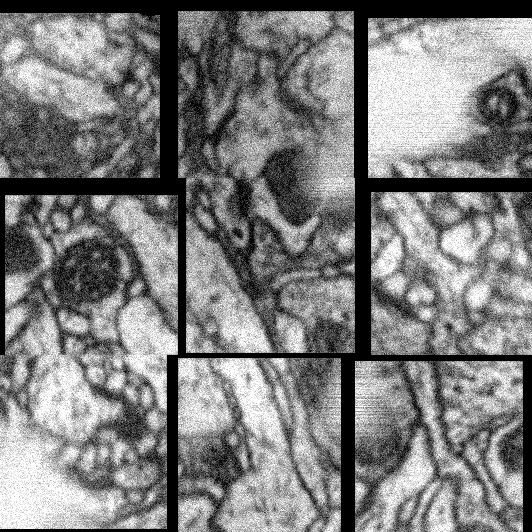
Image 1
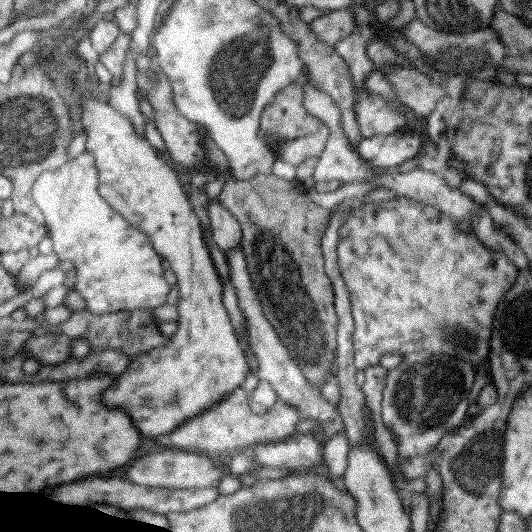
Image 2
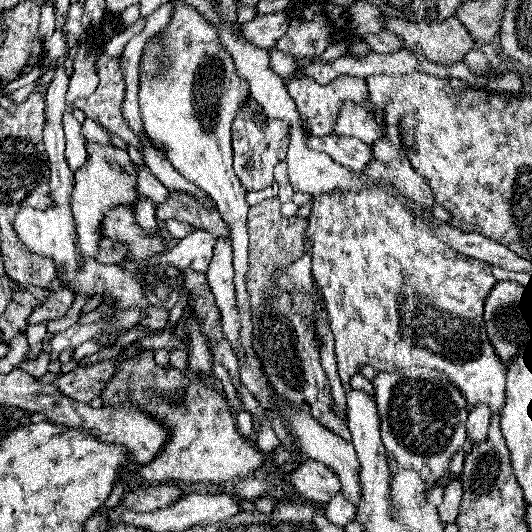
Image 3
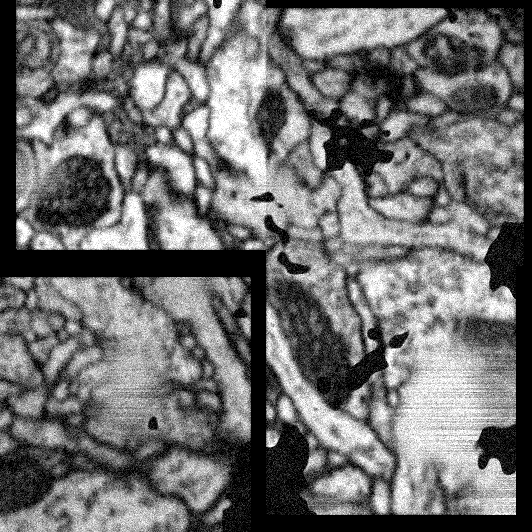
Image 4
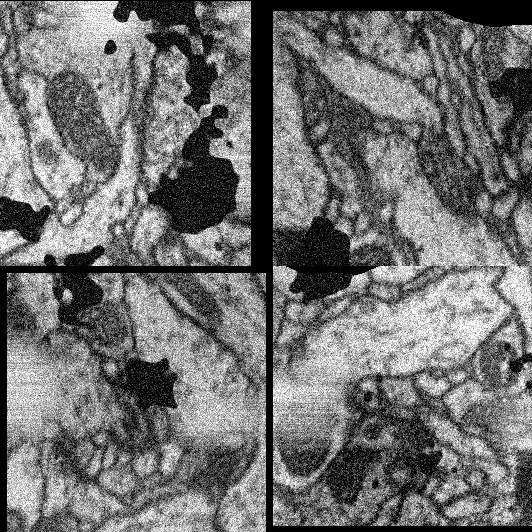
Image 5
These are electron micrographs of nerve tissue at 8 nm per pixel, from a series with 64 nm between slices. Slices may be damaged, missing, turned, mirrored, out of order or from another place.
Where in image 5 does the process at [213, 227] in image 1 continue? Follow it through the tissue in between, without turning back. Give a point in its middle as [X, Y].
[483, 201]

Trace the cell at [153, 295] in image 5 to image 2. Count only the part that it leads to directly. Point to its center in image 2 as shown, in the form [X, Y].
[118, 270]

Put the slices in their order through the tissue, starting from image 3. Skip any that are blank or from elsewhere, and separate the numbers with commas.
3, 4, 2, 1, 5

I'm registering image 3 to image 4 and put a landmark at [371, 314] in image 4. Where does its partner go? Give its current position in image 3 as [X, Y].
[323, 295]

